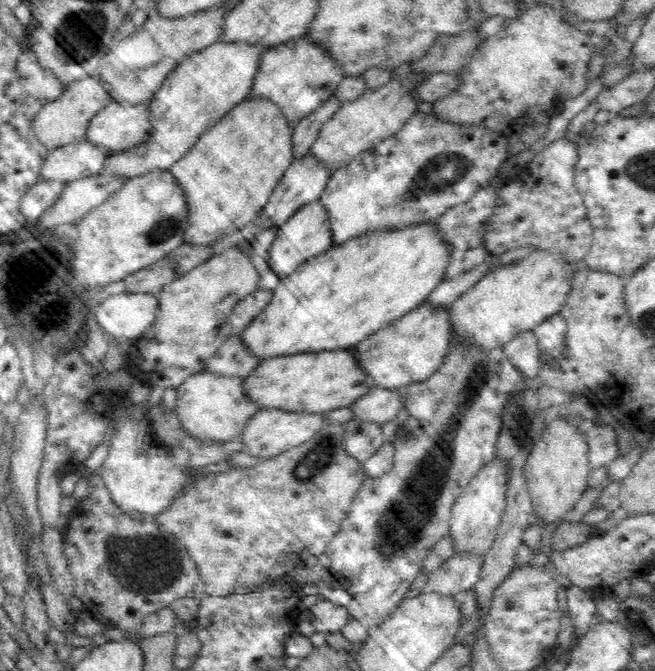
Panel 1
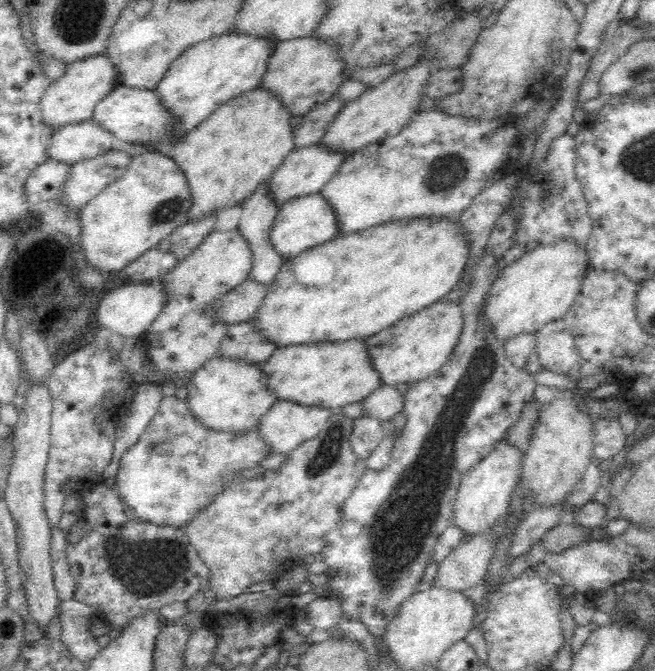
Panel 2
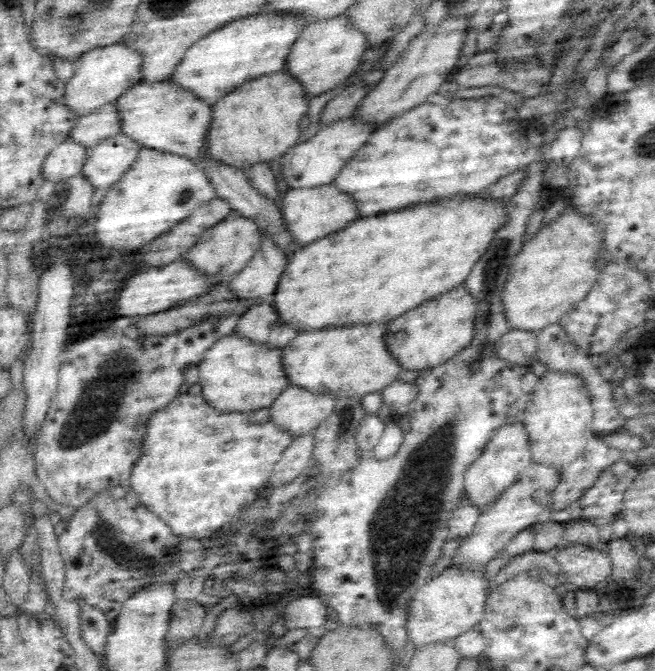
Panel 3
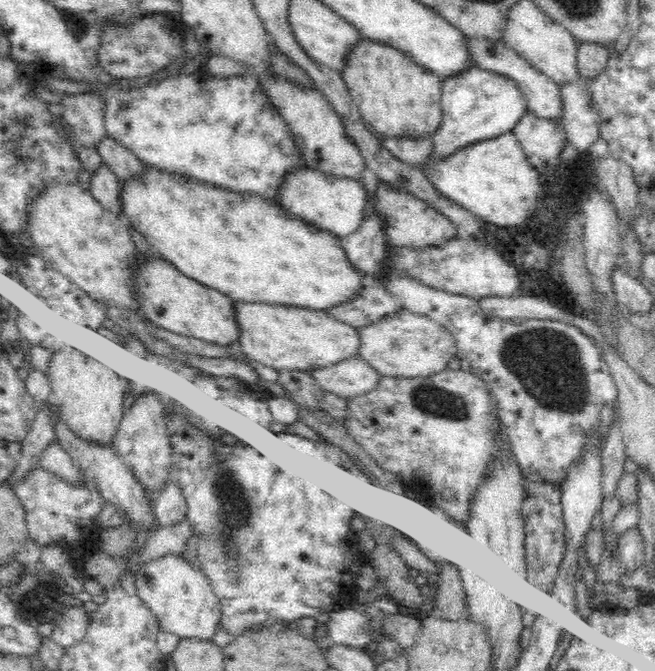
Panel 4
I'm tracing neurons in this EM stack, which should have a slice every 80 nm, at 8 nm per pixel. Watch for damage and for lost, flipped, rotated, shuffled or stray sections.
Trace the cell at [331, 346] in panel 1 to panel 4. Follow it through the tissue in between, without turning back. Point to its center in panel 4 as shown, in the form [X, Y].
[253, 253]

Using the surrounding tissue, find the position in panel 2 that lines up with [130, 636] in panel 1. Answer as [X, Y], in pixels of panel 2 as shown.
[135, 641]

